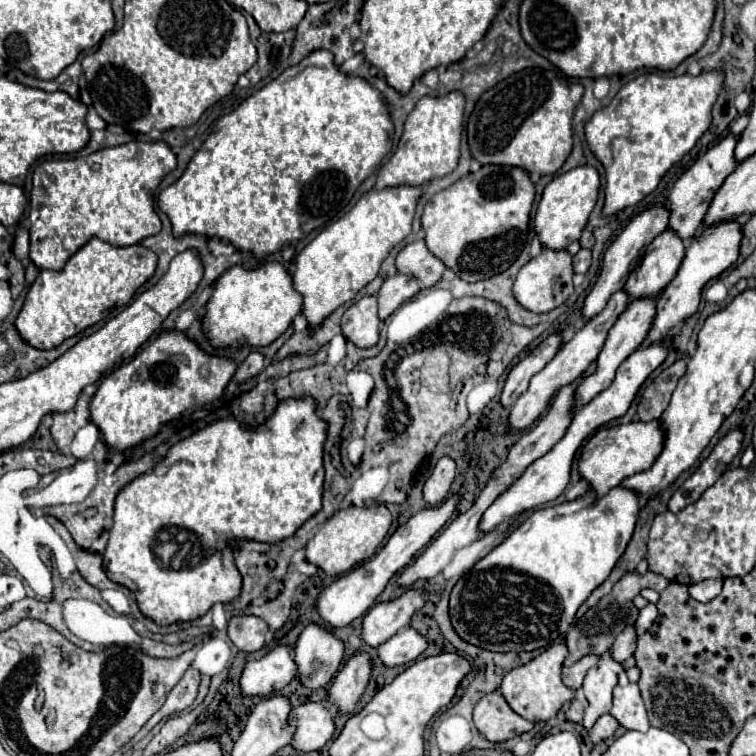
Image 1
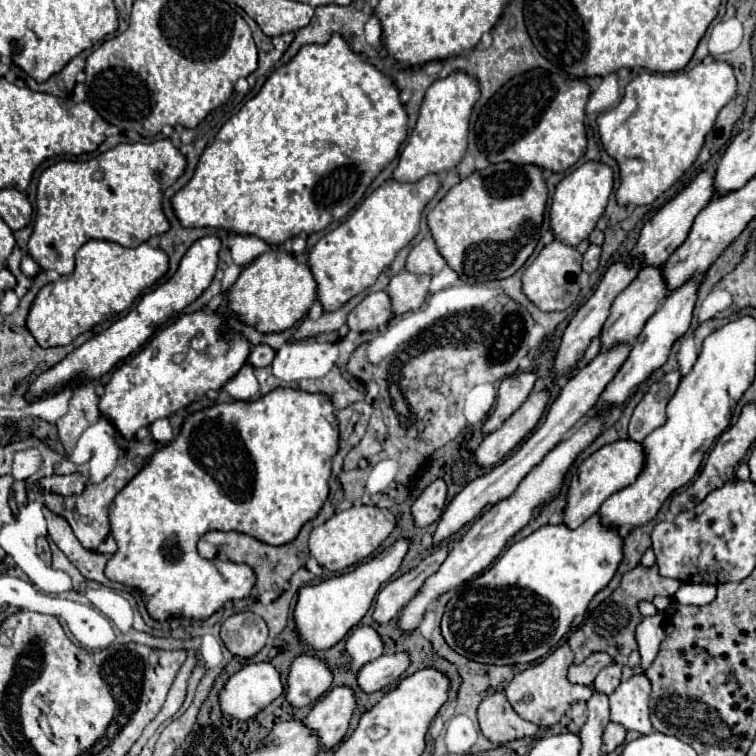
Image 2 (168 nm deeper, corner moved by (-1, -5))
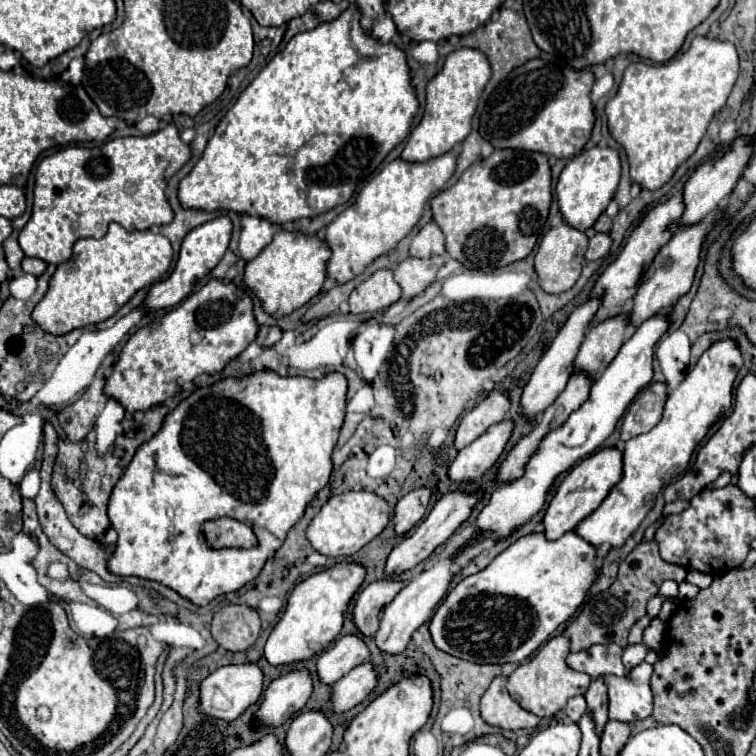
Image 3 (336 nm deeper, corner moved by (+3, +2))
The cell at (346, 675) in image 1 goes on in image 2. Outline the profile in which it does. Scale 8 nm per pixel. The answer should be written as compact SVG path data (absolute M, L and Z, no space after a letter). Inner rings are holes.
M335 687L315 703L303 723L319 737L319 751L329 751L345 737L353 711L355 695L349 687Z

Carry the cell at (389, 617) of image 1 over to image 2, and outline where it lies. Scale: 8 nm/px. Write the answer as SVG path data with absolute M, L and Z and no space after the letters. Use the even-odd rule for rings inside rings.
M359 625L357 629L353 629L353 633L349 635L347 643L345 643L345 653L349 655L349 669L355 673L359 671L365 663L377 659L383 655L383 643L381 637L377 635L377 631L373 627L365 627Z

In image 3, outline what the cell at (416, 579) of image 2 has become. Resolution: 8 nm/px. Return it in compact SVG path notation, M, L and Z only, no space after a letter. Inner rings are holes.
M393 578L371 582L355 602L353 610L353 622L361 630L363 636L373 636L381 622L383 608L397 596L397 592L403 588L403 582L395 582Z

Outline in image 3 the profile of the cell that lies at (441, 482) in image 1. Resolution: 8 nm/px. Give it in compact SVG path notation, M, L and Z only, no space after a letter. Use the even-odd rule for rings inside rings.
M415 488L409 494L405 494L397 506L395 506L395 532L405 534L409 532L417 522L421 522L427 514L431 498L431 488Z

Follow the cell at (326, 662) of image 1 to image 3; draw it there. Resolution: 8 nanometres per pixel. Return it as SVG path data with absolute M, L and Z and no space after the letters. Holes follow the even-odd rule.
M307 668L291 670L275 678L263 692L263 702L259 706L257 720L267 726L281 726L305 706L311 692L313 678Z

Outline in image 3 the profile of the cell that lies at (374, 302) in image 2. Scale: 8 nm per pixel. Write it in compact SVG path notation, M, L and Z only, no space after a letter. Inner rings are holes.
M377 270L369 280L361 282L349 296L351 314L385 310L401 298L401 288L393 280L391 270Z

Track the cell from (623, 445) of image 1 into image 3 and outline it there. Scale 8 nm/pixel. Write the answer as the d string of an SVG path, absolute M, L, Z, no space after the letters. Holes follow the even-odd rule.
M603 448L599 452L585 456L577 466L571 468L567 478L559 484L557 494L549 502L549 508L543 518L545 536L549 540L557 540L567 530L573 530L585 516L589 516L601 504L601 500L621 480L621 476L623 476L623 452L619 448Z

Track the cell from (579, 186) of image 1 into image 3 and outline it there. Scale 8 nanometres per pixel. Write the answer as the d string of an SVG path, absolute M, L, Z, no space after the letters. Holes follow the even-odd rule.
M595 146L591 150L583 150L581 154L573 156L563 168L563 172L559 174L559 180L555 186L557 204L559 204L559 212L563 220L569 226L577 228L579 232L585 232L587 228L591 228L595 220L599 218L599 214L611 202L617 190L619 178L621 178L621 162L619 162L617 150L611 150L607 146L605 148Z

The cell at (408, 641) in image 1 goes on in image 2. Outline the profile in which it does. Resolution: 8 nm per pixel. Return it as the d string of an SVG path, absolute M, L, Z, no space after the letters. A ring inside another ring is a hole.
M407 653L381 655L379 659L367 663L365 667L359 669L357 685L365 693L375 693L375 691L391 685L395 679L399 679L399 675L407 669L407 665L409 665L409 655Z

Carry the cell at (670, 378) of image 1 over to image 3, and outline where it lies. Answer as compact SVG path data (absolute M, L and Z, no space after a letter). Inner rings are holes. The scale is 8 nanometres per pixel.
M653 382L647 388L643 388L623 416L621 440L629 440L633 436L649 432L661 420L665 400L667 382Z

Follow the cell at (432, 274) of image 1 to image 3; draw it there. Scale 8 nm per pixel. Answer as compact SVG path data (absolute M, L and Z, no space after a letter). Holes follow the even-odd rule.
M435 222L425 224L417 236L411 240L409 254L413 258L431 258L431 256L443 256L445 246L443 246L443 232Z

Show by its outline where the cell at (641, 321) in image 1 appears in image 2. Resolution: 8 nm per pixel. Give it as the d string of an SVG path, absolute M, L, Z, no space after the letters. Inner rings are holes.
M617 345L615 349L607 351L607 353L601 353L597 355L593 361L589 361L583 369L579 369L561 389L561 395L553 401L543 425L539 429L535 429L531 433L531 437L517 449L513 451L503 463L495 465L487 475L483 477L477 477L475 481L467 483L463 487L461 493L457 493L457 497L453 497L453 501L445 507L439 523L437 523L437 529L433 533L433 545L431 547L437 547L441 541L453 537L459 529L463 529L467 523L471 523L475 517L481 515L481 511L487 507L487 505L495 505L503 499L507 499L509 495L515 493L515 489L519 487L519 483L525 479L525 475L543 461L543 457L561 441L565 439L565 435L595 407L599 395L603 393L603 389L607 387L607 383L615 377L615 373L619 371L619 367L623 365L623 361L627 359L629 355L629 345Z

